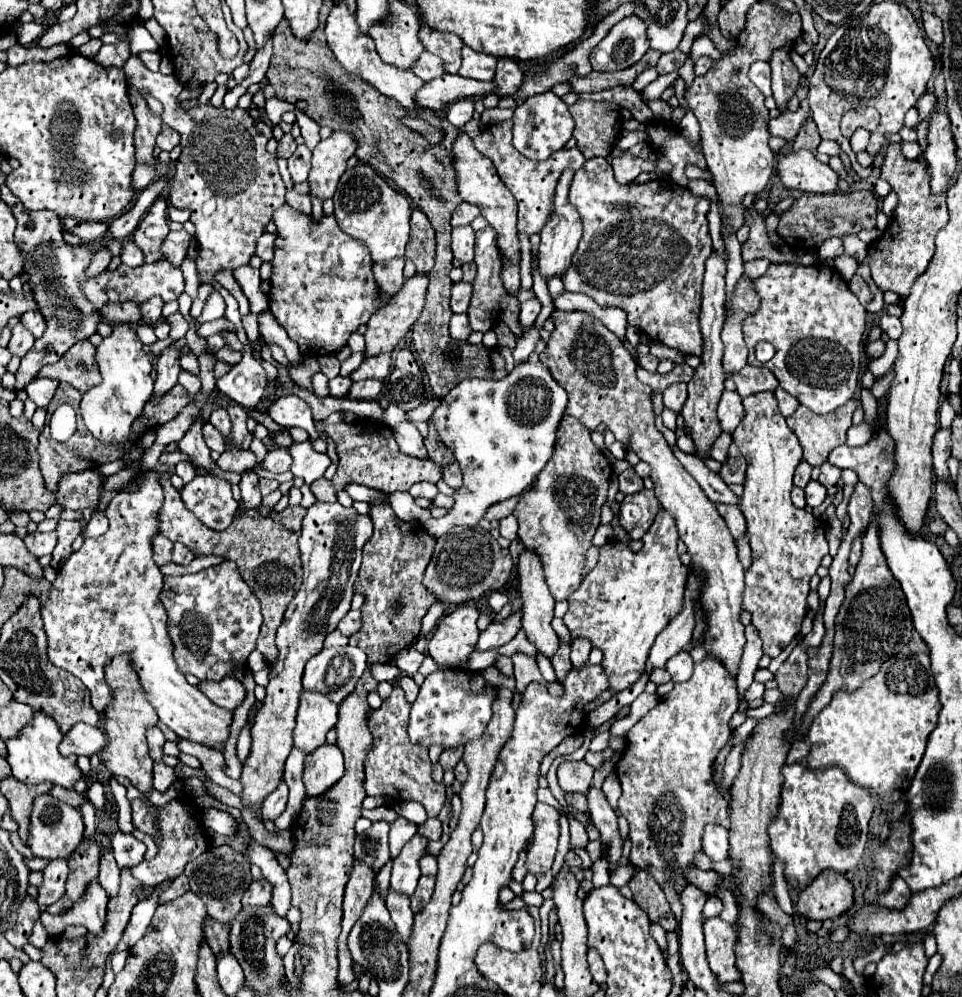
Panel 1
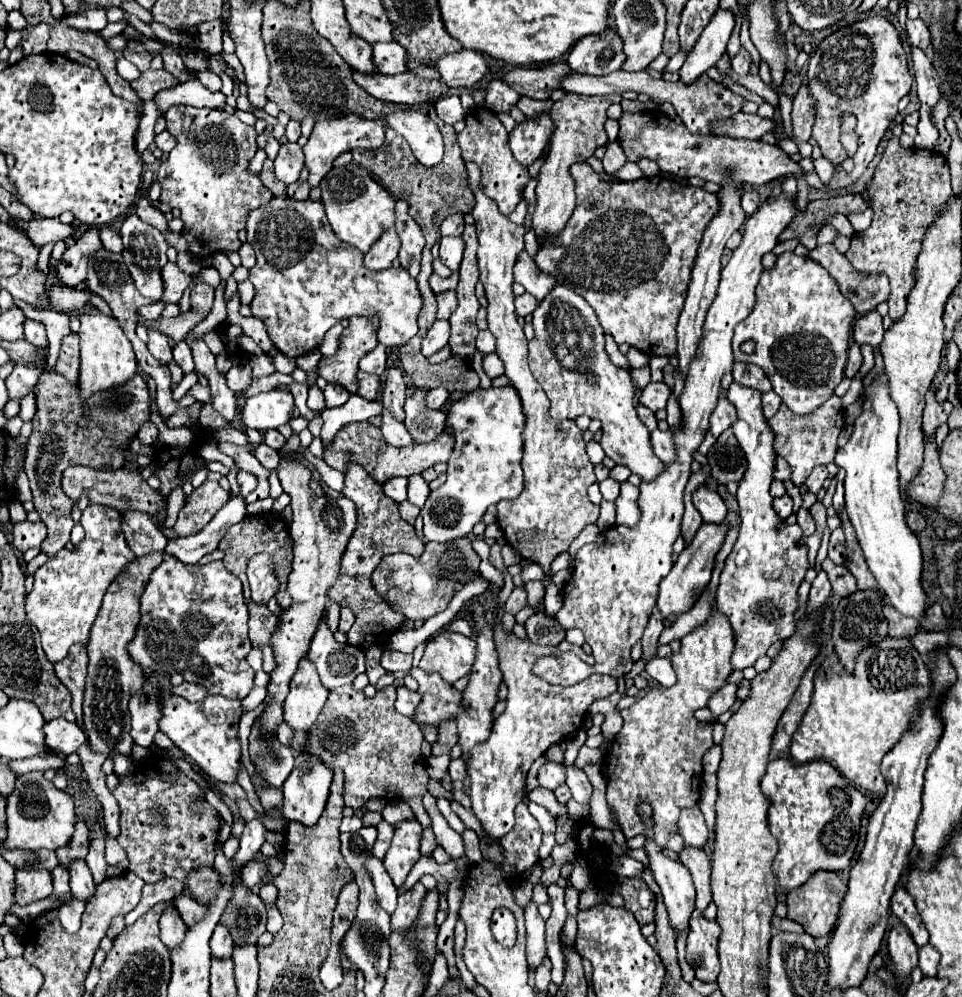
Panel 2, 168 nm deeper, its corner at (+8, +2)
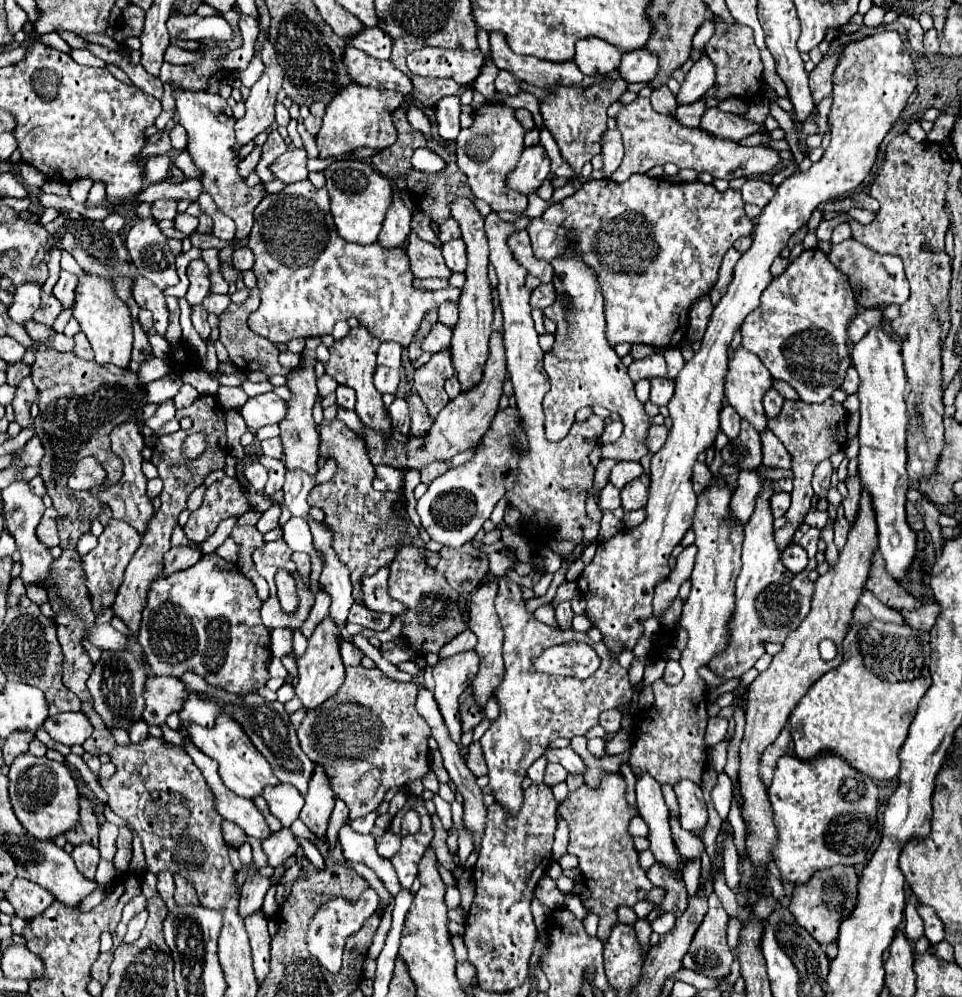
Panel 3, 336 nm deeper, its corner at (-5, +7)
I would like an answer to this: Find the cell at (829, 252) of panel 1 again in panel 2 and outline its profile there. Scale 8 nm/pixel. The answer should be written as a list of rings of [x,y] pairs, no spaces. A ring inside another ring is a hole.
[[[834,244],[816,246],[808,254],[812,260],[822,264],[830,276],[838,282],[840,292],[854,304],[858,314],[866,314],[876,308],[884,300],[884,282],[880,276],[866,274],[866,278],[858,278],[860,274],[852,268],[844,254],[840,254]]]

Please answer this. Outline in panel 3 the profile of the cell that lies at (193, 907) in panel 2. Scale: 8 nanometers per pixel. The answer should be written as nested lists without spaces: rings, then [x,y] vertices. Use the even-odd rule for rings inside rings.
[[[173,875],[175,879],[175,903],[177,905],[199,905],[199,899],[195,895],[195,889],[191,887],[191,883],[187,883],[187,879]]]

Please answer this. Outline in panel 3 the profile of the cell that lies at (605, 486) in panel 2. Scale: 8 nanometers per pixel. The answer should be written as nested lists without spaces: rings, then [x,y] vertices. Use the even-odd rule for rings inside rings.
[[[607,483],[601,493],[599,493],[599,499],[597,499],[597,507],[601,511],[613,511],[619,507],[619,489],[613,487],[611,483]]]

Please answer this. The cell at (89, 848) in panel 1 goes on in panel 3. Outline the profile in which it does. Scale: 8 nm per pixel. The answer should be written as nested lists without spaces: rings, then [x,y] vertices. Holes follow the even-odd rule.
[[[81,797],[79,799],[79,823],[67,831],[67,841],[71,845],[79,845],[79,843],[91,843],[91,845],[97,845],[97,833],[99,833],[99,823],[97,823],[97,817],[93,813],[93,807],[91,807],[91,801]]]

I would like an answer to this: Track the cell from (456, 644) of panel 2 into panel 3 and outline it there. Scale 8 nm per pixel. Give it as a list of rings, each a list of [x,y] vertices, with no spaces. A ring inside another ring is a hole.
[[[465,651],[449,659],[443,659],[433,667],[435,701],[441,709],[451,739],[455,739],[455,743],[459,745],[459,753],[463,759],[467,759],[467,747],[461,745],[463,731],[459,717],[459,695],[471,685],[473,677],[477,675],[477,661],[479,659],[475,657],[475,651]]]

